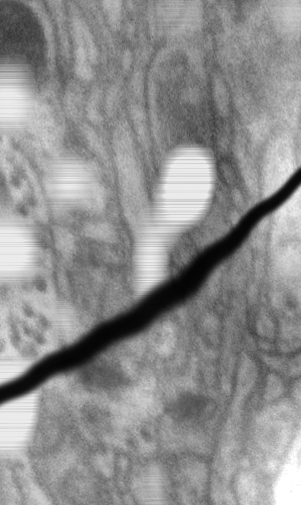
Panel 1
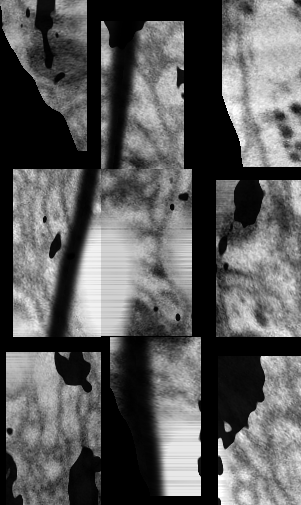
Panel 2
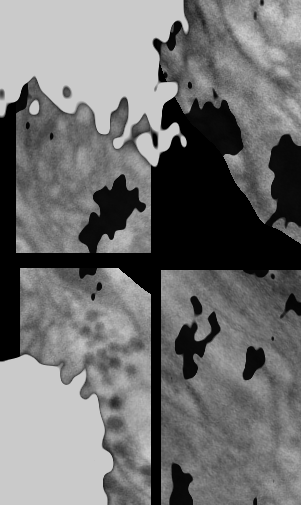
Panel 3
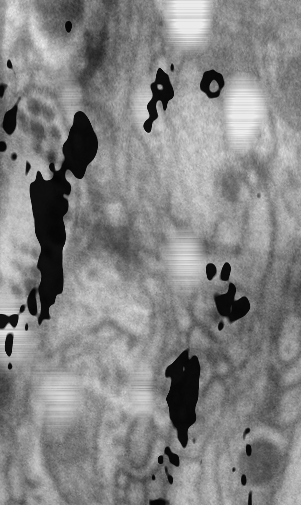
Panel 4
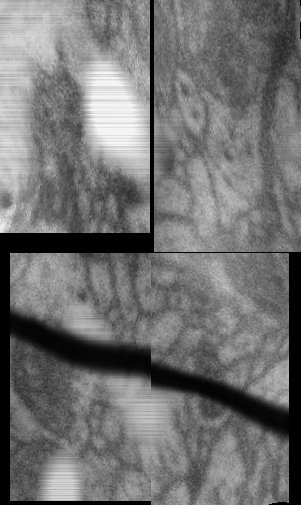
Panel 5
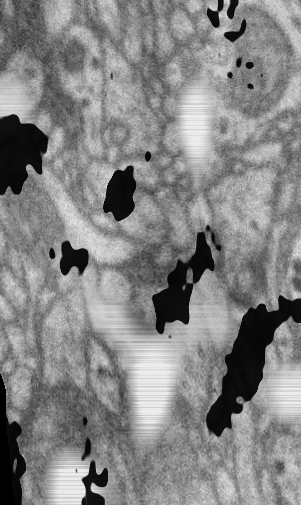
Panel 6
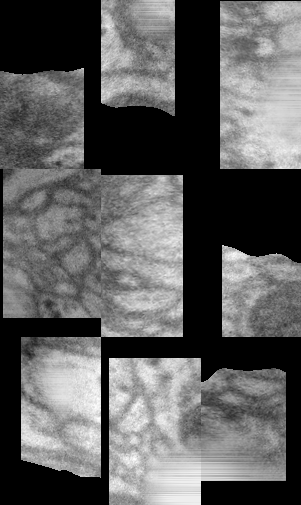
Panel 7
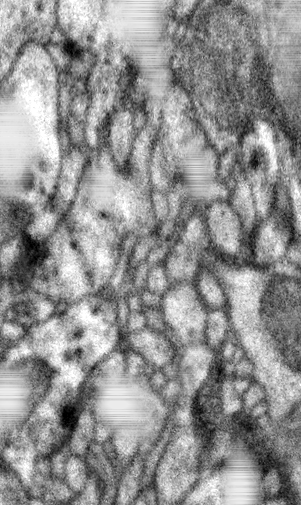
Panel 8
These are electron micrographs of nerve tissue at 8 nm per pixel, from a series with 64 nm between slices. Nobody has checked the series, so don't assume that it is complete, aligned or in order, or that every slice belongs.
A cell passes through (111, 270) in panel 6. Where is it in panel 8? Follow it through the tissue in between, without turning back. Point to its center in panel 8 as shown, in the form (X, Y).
(224, 228)

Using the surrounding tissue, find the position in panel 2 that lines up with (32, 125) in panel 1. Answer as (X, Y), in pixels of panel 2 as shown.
(271, 280)

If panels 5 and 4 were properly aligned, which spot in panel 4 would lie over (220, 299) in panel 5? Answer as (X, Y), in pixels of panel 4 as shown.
(285, 325)

